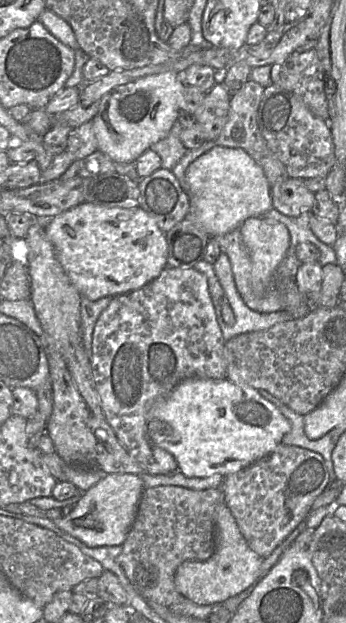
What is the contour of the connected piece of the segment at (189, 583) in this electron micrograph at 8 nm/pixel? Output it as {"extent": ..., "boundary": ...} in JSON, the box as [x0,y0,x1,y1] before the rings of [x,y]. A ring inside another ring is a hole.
{"extent":[174,504,263,605],"boundary":[[[226,504],[218,507],[215,551],[205,561],[185,561],[176,570],[174,584],[186,599],[198,605],[211,605],[233,597],[258,582],[263,558],[248,546]]]}

